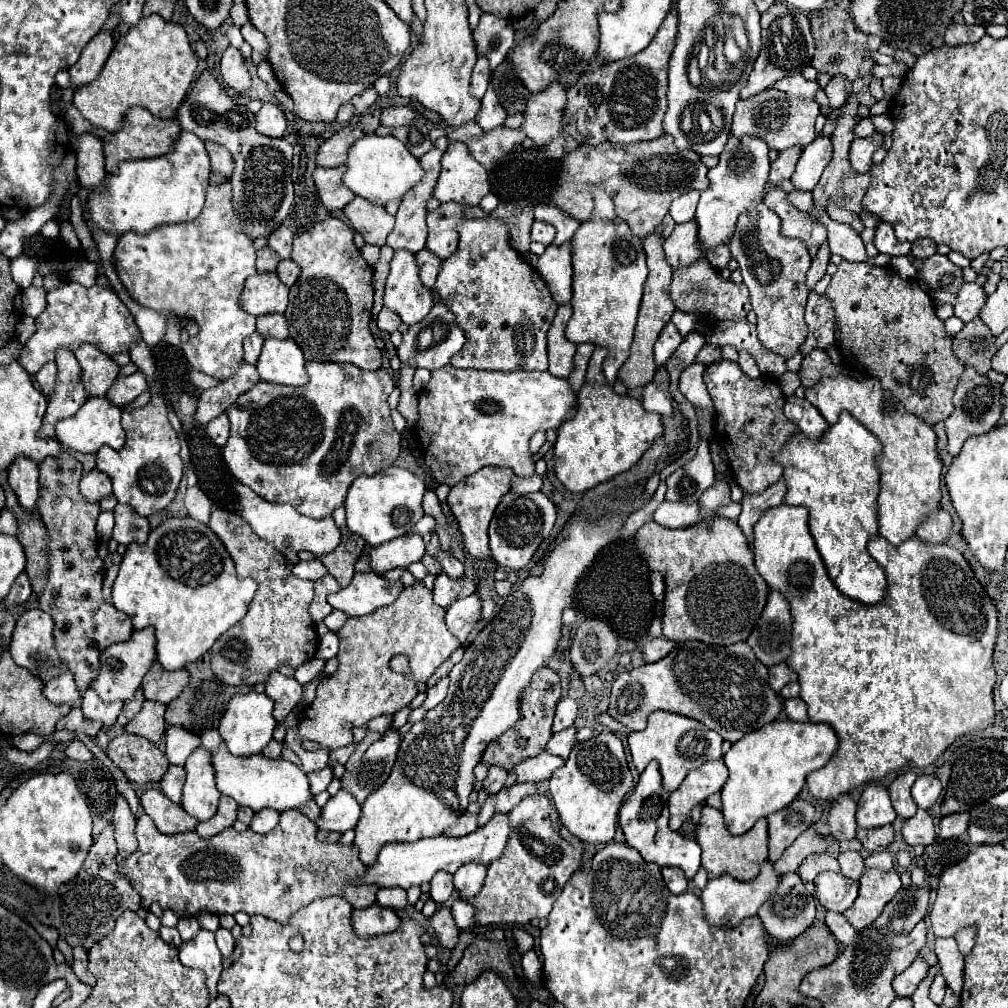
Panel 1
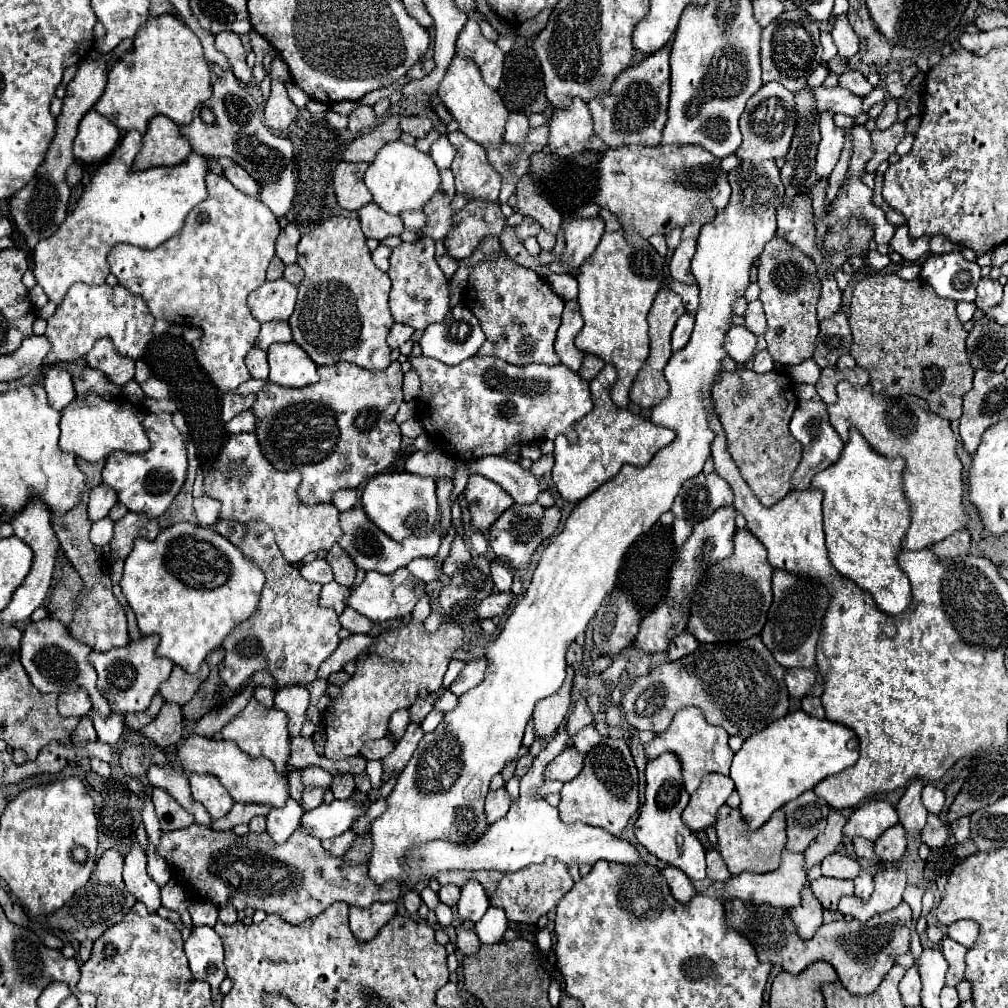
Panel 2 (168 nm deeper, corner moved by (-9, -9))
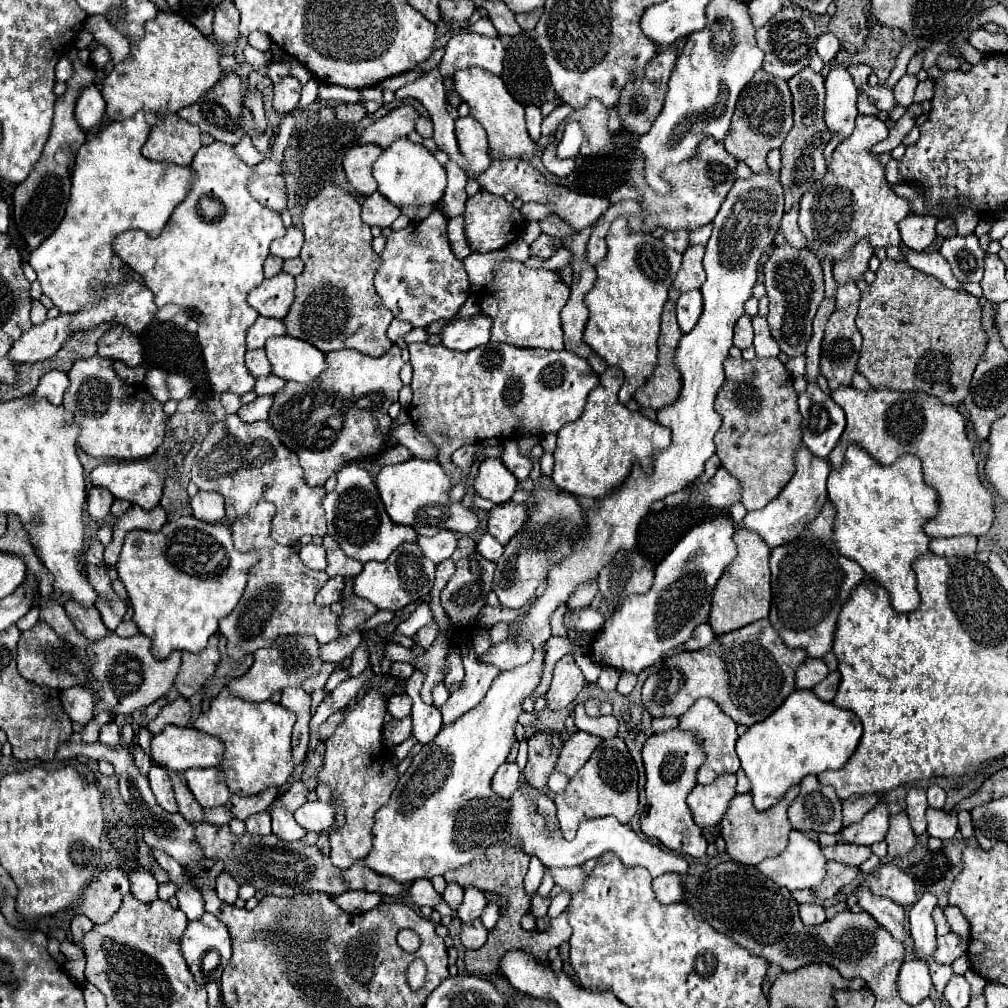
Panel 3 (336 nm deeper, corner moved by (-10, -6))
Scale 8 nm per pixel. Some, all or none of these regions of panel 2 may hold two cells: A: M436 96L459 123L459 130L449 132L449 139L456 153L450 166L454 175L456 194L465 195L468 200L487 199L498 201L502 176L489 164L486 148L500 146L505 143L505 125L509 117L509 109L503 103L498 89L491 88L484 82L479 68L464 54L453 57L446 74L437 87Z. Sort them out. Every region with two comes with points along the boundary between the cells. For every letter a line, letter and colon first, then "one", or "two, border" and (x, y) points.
A: two, border (458, 130), (472, 139), (485, 148)

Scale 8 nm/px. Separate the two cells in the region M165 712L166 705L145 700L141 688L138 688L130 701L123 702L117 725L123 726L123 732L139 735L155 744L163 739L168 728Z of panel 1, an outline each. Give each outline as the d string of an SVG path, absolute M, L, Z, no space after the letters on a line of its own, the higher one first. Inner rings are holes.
M138 688L138 690L134 692L134 696L130 698L130 701L123 702L123 709L117 717L117 725L125 726L133 717L136 717L136 714L140 712L144 701L144 694L141 691L141 688Z
M145 700L139 713L128 724L123 726L123 732L139 735L152 743L158 743L165 736L166 705L157 701Z

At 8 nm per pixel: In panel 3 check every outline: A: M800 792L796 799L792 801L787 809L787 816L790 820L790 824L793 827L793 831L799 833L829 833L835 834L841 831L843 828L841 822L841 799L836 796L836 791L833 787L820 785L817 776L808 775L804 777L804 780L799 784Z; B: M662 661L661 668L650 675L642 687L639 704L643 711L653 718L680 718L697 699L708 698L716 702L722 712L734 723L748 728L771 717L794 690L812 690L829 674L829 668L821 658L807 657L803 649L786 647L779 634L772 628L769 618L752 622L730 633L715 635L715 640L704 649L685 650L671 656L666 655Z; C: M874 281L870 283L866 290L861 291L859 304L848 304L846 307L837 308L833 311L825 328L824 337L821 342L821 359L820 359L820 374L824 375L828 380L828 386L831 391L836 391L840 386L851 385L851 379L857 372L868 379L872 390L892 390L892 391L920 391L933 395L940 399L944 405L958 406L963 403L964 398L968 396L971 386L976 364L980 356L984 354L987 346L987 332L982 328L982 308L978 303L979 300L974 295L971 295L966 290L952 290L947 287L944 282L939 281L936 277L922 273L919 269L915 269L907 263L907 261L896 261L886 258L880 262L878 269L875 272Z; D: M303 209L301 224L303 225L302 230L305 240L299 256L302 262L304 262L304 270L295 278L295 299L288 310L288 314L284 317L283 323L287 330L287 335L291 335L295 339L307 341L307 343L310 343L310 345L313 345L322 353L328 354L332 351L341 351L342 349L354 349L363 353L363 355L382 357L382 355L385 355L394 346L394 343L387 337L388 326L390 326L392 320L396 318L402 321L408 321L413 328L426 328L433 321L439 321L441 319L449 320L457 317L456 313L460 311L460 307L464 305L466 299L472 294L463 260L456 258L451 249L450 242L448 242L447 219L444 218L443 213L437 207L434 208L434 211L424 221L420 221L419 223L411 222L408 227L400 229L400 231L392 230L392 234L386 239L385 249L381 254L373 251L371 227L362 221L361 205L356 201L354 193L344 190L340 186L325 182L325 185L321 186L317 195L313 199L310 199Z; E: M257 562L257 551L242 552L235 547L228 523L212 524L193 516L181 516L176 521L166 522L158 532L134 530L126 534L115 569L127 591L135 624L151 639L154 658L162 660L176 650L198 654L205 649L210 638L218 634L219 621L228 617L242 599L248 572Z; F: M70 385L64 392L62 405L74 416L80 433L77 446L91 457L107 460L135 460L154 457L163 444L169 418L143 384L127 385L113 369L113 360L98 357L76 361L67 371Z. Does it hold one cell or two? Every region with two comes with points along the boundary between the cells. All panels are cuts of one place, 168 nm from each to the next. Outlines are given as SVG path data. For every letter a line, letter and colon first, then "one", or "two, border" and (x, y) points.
A: one
B: two, border (807, 658), (795, 669), (795, 689)
C: two, border (858, 305), (854, 323), (862, 339), (856, 364), (857, 371)
D: two, border (379, 254), (380, 265), (374, 274), (373, 287), (381, 302), (395, 317)
E: one
F: one

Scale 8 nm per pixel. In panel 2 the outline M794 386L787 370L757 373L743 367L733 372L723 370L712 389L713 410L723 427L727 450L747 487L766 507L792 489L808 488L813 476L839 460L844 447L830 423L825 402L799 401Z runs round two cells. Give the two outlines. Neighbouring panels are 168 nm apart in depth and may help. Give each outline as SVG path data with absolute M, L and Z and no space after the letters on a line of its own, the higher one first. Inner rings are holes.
M743 367L733 372L723 370L712 389L713 410L723 427L727 450L747 487L766 507L792 491L792 476L802 460L801 443L790 432L790 420L799 401L794 386L787 370L757 373Z
M822 400L798 401L797 409L793 411L790 420L791 435L801 443L802 460L792 476L792 489L804 489L811 485L813 476L821 473L823 469L834 464L841 457L844 443L836 432L836 428L830 423L827 407Z

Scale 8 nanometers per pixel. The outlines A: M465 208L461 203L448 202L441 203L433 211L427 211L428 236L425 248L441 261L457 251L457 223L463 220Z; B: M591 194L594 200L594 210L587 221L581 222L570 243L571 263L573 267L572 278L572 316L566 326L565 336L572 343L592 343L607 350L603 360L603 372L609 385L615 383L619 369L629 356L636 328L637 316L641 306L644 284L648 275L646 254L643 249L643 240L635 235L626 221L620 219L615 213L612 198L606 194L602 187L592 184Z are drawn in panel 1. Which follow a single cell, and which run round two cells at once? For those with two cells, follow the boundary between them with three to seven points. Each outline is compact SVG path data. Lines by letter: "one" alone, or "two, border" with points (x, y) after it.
A: one
B: one

